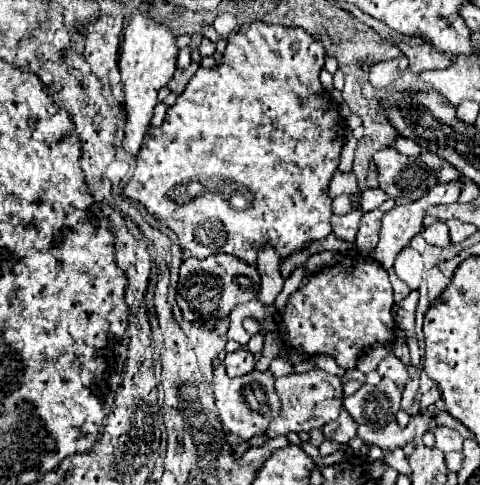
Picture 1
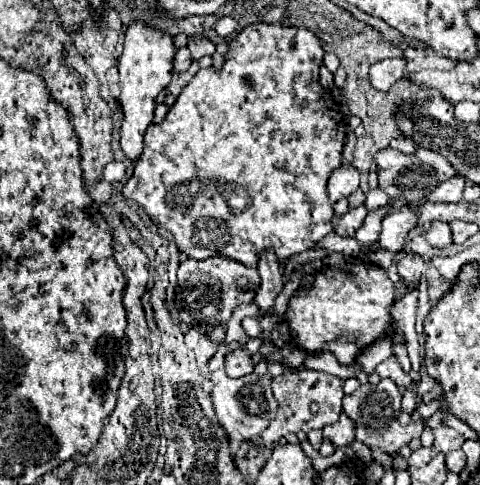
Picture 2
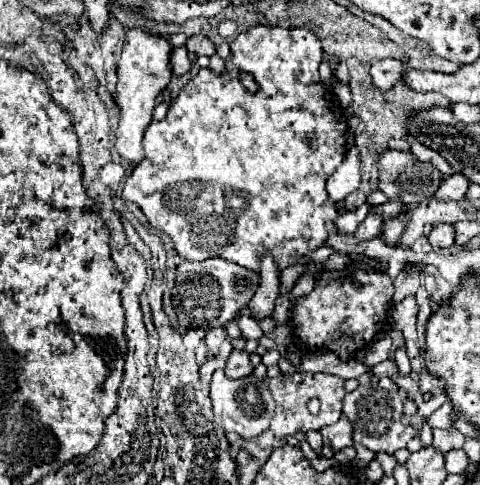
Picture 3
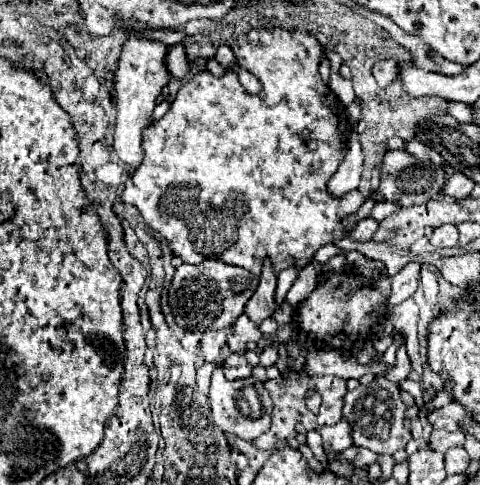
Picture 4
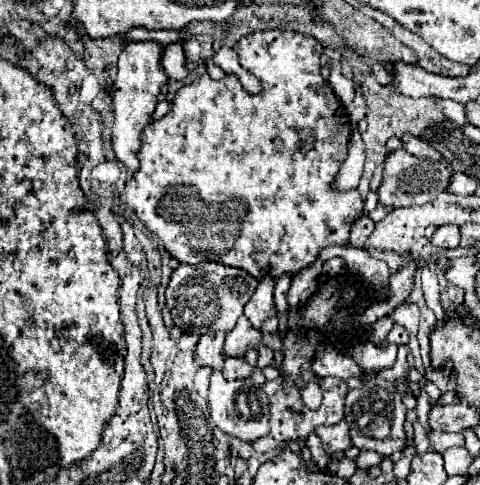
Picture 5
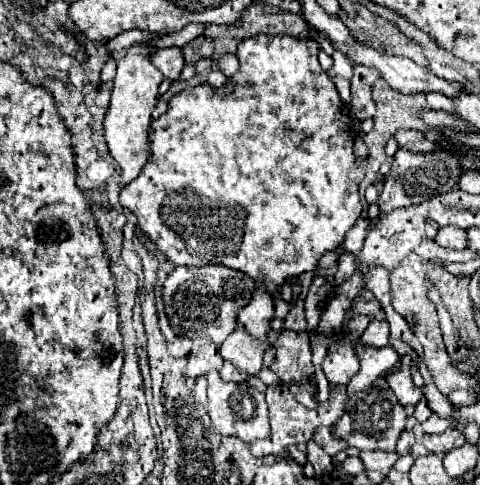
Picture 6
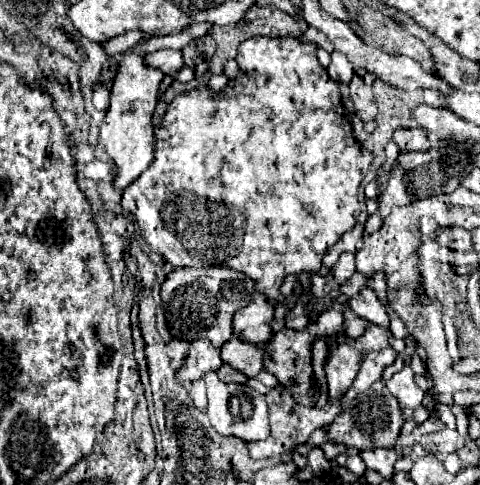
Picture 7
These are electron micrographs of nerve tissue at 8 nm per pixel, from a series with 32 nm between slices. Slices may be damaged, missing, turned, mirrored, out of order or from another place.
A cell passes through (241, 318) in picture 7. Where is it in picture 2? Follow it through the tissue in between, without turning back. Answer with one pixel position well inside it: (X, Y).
(271, 275)

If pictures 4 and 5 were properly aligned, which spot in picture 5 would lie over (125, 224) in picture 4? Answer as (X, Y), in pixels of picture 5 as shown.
(125, 224)

